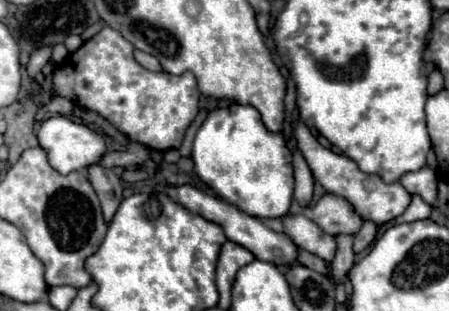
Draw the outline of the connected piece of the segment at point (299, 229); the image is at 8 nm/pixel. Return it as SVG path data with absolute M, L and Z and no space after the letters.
M288 213L282 219L282 223L284 223L284 235L288 235L296 243L296 247L310 251L324 261L334 259L334 253L336 253L334 237L320 231L320 227L316 227L316 223L312 223L306 215Z

